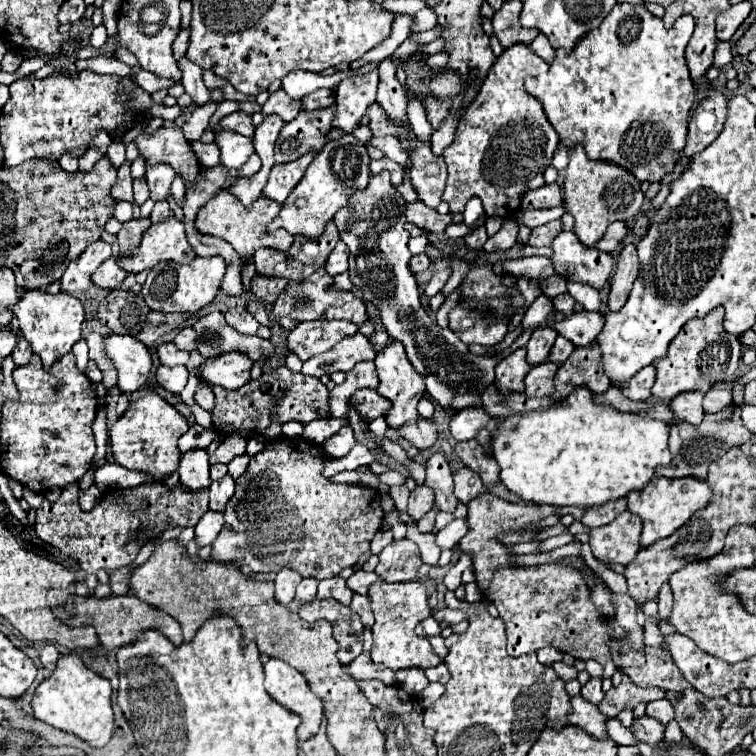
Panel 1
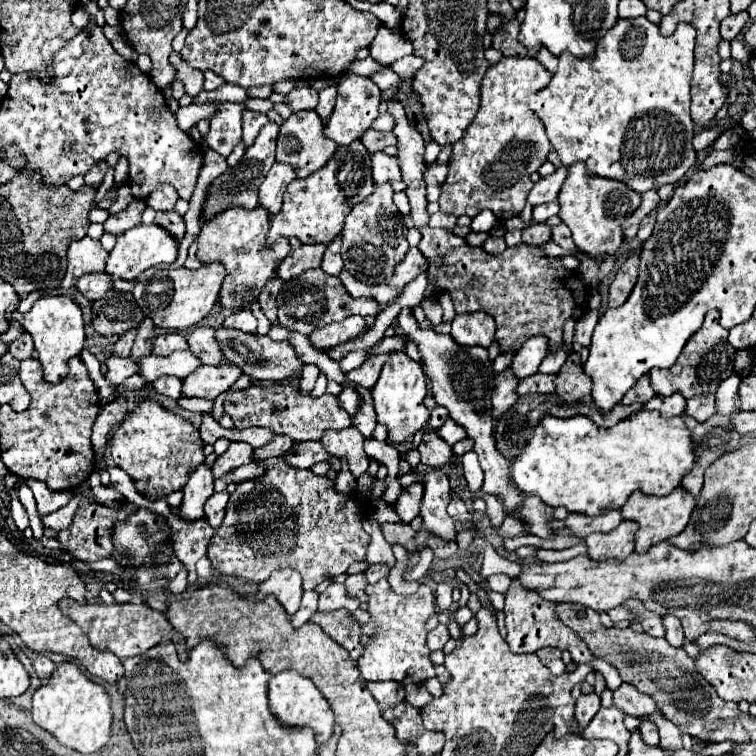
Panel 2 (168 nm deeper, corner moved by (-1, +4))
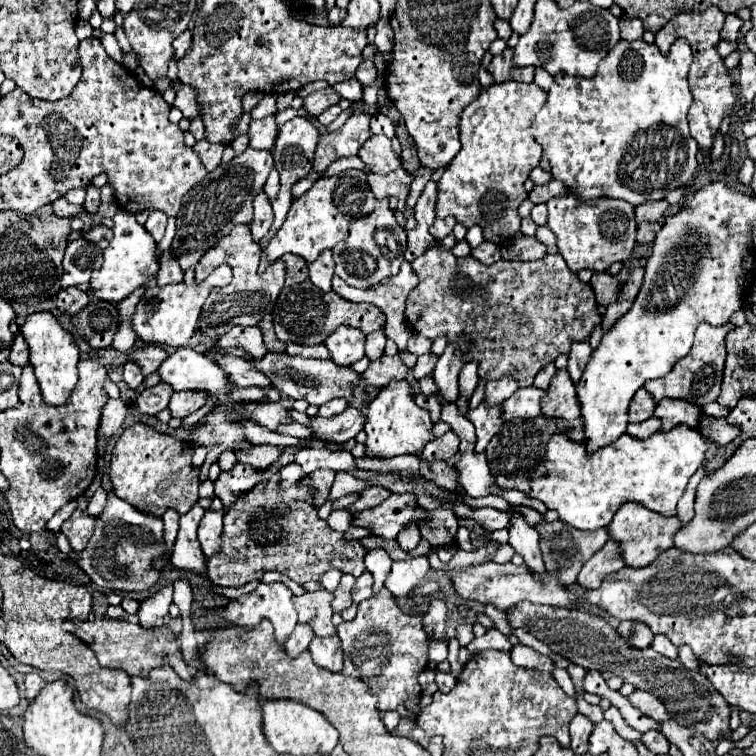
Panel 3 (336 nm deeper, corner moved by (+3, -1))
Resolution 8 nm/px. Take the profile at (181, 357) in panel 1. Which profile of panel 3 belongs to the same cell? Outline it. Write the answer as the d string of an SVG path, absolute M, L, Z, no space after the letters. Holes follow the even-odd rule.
M145 345L145 347L141 347L141 349L135 349L135 351L127 357L127 361L135 361L135 363L141 367L141 371L143 371L145 377L147 377L149 373L157 371L159 365L161 365L165 359L167 359L167 353L165 353L165 349L161 349L159 345Z

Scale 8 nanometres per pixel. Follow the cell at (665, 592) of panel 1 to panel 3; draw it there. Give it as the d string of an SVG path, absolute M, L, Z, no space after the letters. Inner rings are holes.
M681 645L681 647L679 647L679 661L681 661L687 669L699 669L699 671L701 671L699 659L697 659L695 653L691 651L691 647L687 647L687 645Z

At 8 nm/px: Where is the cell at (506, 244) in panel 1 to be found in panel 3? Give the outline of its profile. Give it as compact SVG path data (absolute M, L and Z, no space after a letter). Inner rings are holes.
M481 243L479 247L475 247L473 251L471 251L471 255L477 259L477 261L481 261L483 265L491 265L491 263L497 263L499 259L501 259L501 251L499 251L499 245L495 245L495 243Z

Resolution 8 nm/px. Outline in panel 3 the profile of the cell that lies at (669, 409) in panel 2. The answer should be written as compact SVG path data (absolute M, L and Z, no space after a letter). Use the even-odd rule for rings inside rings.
M655 417L643 421L643 423L629 423L627 427L627 435L635 437L635 439L647 439L651 437L651 433L655 433L659 429L659 421L655 421Z

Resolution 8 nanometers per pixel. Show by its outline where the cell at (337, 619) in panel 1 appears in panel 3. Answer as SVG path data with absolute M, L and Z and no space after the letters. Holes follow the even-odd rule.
M313 637L309 651L315 665L329 669L333 673L339 673L343 669L343 651L339 649L337 637L325 637L325 639Z

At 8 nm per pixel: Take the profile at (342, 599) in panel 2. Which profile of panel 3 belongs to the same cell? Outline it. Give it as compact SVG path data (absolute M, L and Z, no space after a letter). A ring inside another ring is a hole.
M319 589L319 591L305 591L303 595L295 597L295 609L297 609L297 623L307 623L317 637L329 637L335 635L335 625L331 623L331 597L333 593Z

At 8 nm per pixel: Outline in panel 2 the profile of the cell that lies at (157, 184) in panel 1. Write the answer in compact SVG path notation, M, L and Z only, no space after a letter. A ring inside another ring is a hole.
M161 184L147 196L147 206L151 206L153 210L173 210L177 198L177 190L171 184Z

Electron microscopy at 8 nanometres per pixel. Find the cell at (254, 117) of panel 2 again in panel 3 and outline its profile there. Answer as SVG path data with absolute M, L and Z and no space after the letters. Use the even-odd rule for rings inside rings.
M265 117L265 119L259 119L259 121L251 121L249 137L251 137L251 143L249 143L251 147L271 151L275 147L275 139L277 139L275 117Z

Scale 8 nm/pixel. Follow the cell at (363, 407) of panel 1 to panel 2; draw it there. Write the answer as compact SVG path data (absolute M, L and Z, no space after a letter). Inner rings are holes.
M345 386L337 398L339 398L339 406L341 406L349 416L355 416L355 414L357 414L357 410L359 410L359 406L361 406L361 394L359 394L353 386Z

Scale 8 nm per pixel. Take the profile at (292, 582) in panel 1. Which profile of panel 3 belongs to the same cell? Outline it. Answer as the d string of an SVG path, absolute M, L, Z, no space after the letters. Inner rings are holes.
M261 583L253 593L241 595L239 599L231 599L223 611L221 617L229 623L229 625L237 625L243 629L255 629L263 619L269 619L275 627L275 641L279 645L283 645L287 641L287 637L291 635L291 631L297 625L297 613L293 607L293 593L283 585L283 583Z

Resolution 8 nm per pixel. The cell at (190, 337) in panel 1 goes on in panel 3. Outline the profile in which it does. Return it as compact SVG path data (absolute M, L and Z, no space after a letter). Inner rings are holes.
M225 355L225 357L219 357L215 363L221 365L221 367L229 373L231 381L235 381L235 385L239 385L239 387L251 387L251 385L269 387L269 385L273 383L267 375L263 375L261 371L257 371L257 369L255 369L247 359L243 359L243 357Z

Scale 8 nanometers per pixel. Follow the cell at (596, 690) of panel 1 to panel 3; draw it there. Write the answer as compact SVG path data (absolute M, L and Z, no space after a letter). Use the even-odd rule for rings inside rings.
M575 715L573 721L569 723L569 731L571 731L571 751L577 755L585 755L587 739L593 731L593 723L583 715Z

